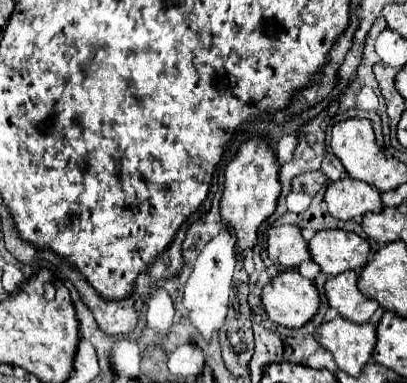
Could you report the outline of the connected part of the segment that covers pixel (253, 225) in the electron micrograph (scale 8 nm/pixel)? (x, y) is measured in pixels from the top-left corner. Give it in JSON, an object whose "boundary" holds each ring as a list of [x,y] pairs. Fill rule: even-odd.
{"boundary":[[[250,139],[240,147],[232,163],[228,163],[224,173],[224,193],[220,199],[222,225],[234,233],[238,257],[242,257],[244,251],[256,245],[258,227],[274,213],[278,195],[280,195],[280,181],[278,181],[276,157],[262,139]]]}

